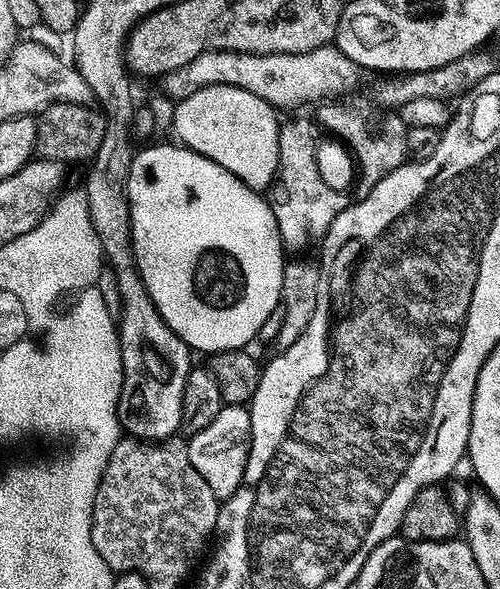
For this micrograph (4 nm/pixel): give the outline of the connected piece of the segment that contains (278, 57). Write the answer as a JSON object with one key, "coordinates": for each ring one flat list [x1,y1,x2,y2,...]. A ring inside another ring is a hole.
{"coordinates":[[326,46,310,52,204,52,199,54,199,58,187,62,187,66,168,72,163,78,163,84,165,84,166,94,174,96,173,100,177,102,204,87,226,84,249,90,259,98,265,99,277,110,283,110,283,108,297,108,300,104,316,105,330,98,348,97,345,95,356,90,361,76,363,76,362,68,355,62,351,62,347,54,343,54,336,46]]}

